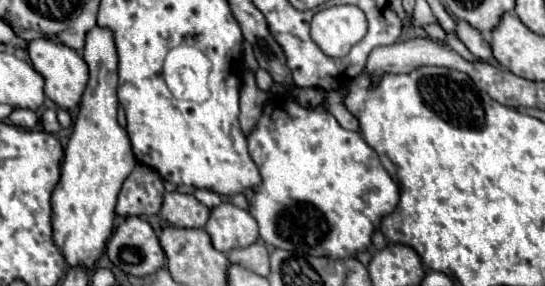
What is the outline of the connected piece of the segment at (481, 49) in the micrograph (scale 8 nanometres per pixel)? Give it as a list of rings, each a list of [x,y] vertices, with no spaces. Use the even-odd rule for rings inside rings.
[[[456,20],[456,36],[466,44],[466,48],[480,60],[492,60],[490,56],[490,44],[482,38],[484,34],[476,28],[472,28],[464,20]]]

